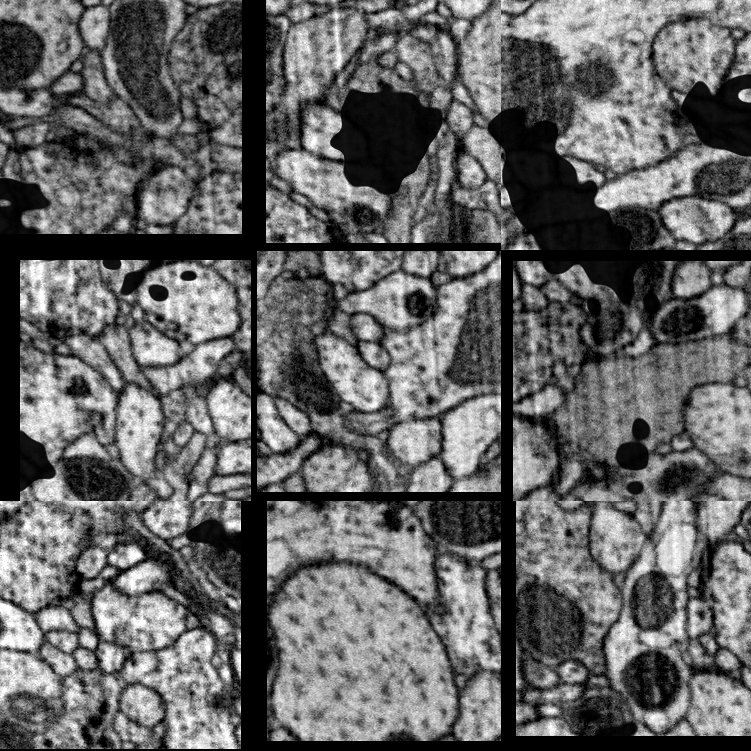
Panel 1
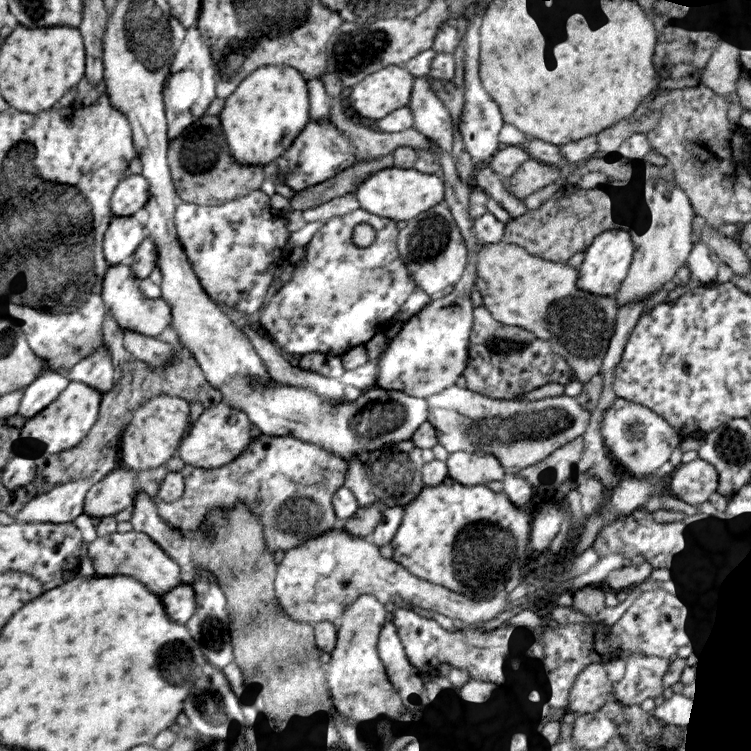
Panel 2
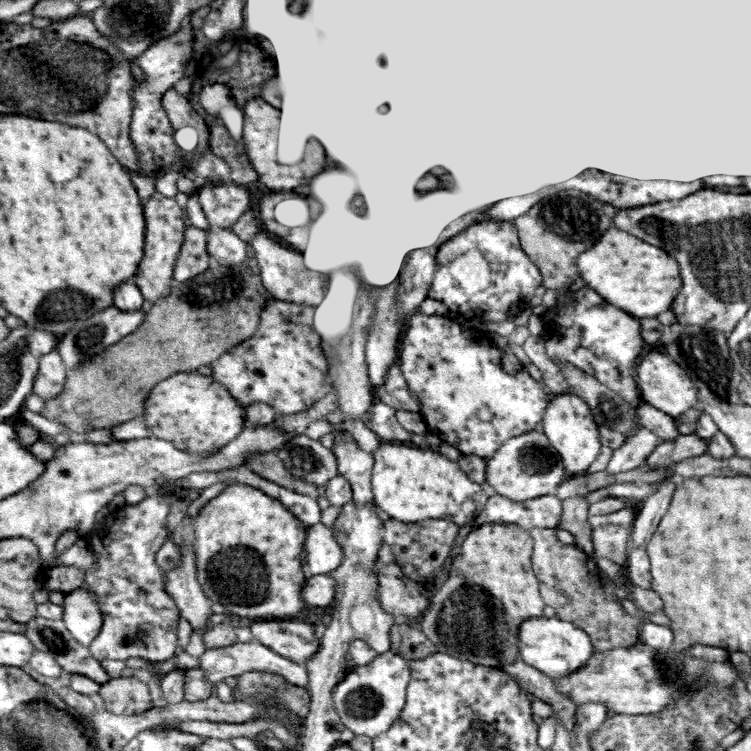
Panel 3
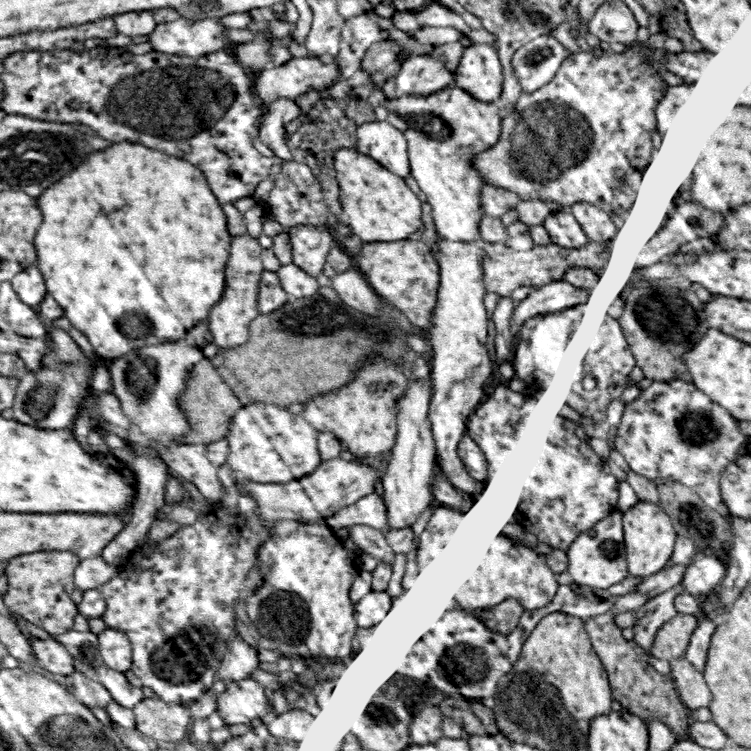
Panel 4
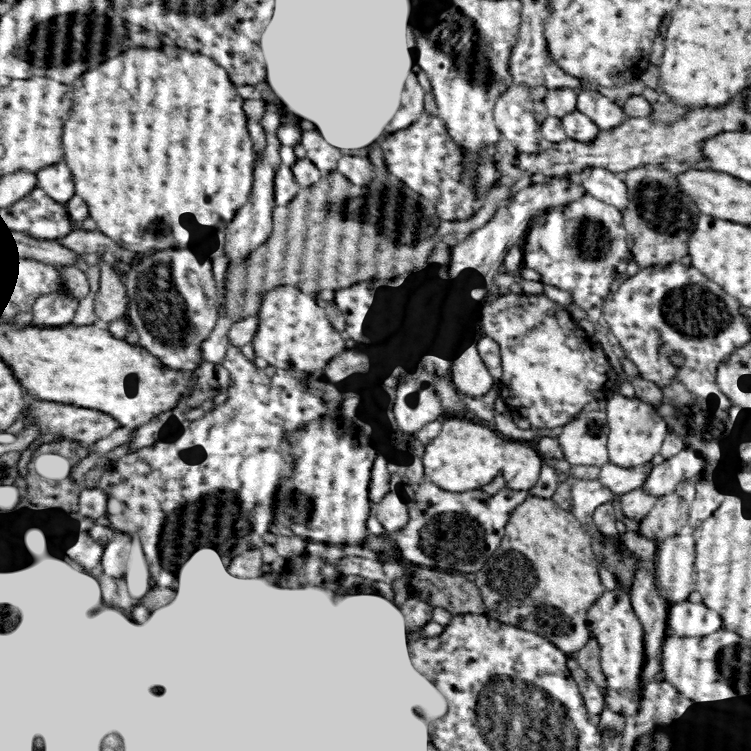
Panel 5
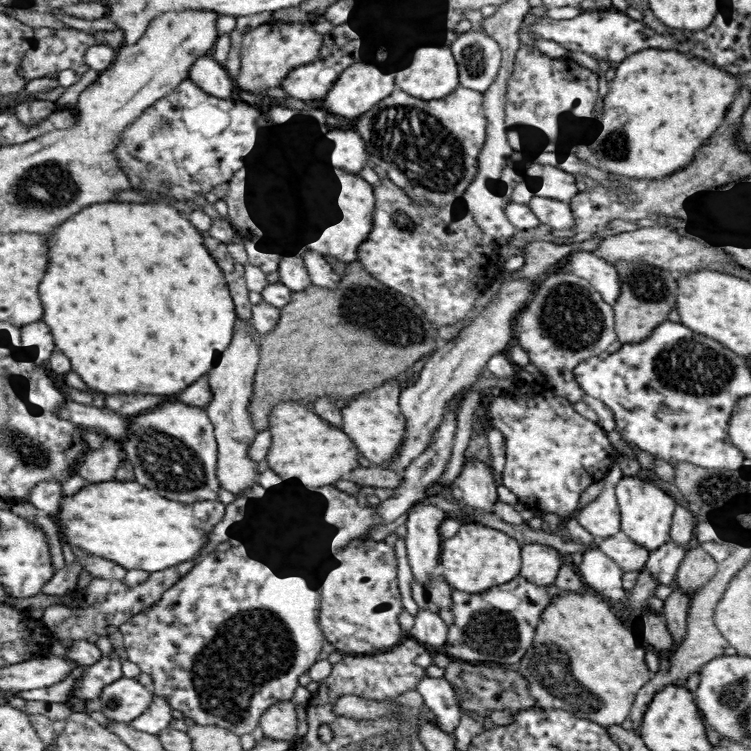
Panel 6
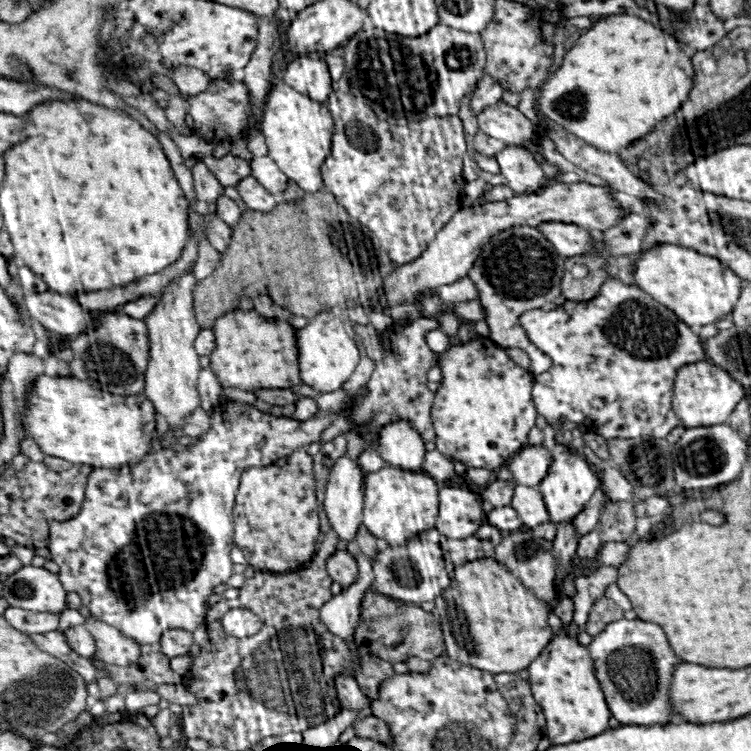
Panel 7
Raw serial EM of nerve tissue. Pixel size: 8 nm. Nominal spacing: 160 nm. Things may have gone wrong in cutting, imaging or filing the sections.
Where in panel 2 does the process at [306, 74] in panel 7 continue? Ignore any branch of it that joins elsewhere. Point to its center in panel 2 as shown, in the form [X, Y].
[46, 388]

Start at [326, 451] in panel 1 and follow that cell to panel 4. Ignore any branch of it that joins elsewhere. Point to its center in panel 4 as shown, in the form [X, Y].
[405, 274]

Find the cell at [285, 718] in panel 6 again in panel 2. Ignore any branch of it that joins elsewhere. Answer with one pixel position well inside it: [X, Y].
[318, 582]

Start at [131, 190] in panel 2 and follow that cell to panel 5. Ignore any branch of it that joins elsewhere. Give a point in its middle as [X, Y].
[605, 114]

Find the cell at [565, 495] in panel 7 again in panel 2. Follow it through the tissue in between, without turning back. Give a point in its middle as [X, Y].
[397, 194]

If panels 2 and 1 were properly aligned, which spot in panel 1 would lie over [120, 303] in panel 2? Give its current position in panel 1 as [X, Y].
[477, 419]

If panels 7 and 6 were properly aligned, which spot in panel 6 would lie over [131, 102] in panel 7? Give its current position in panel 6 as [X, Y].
[166, 203]

